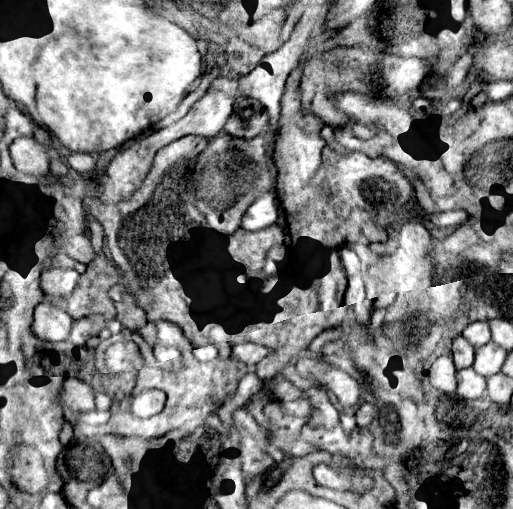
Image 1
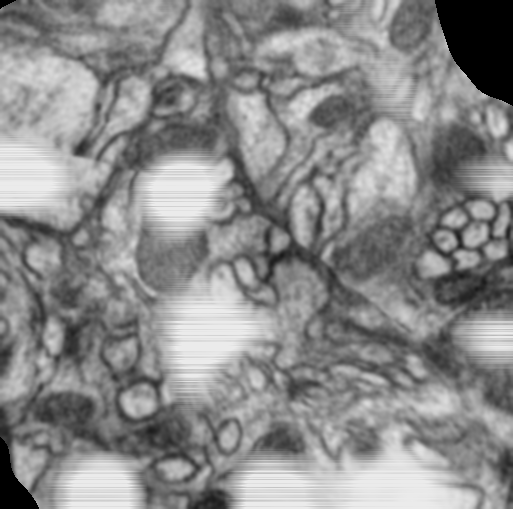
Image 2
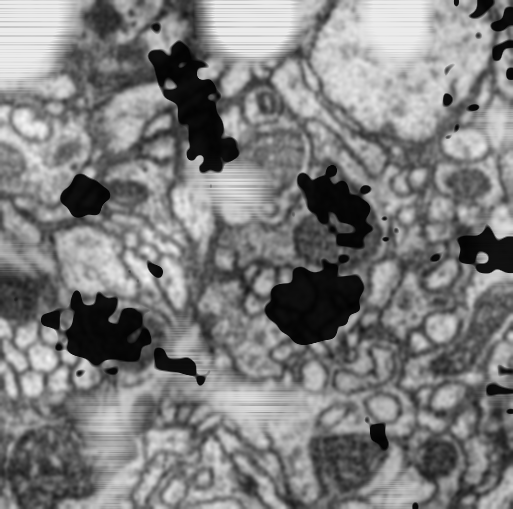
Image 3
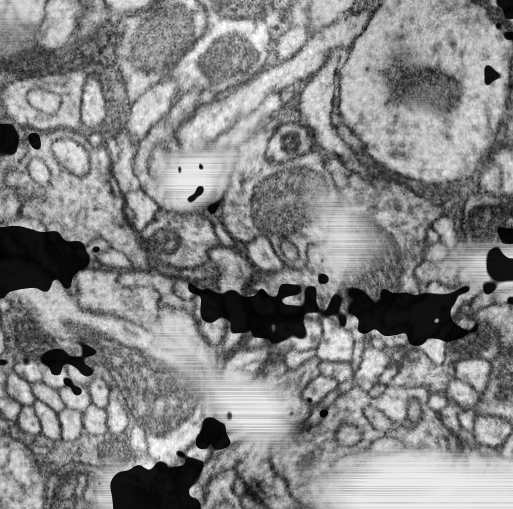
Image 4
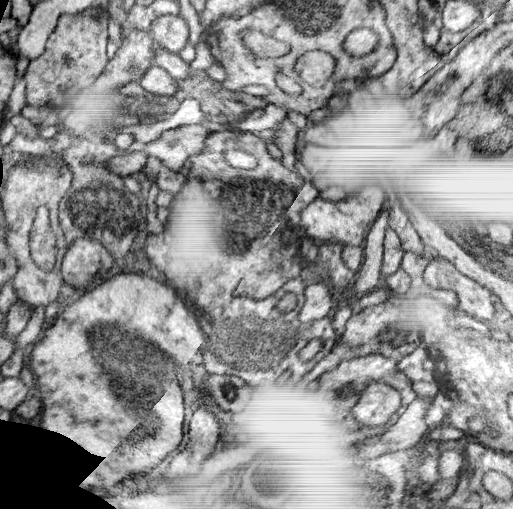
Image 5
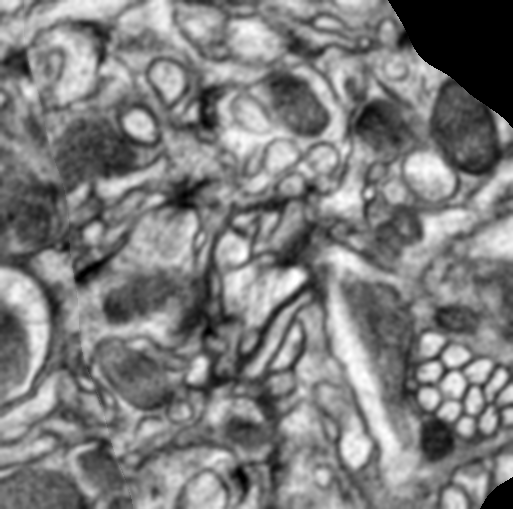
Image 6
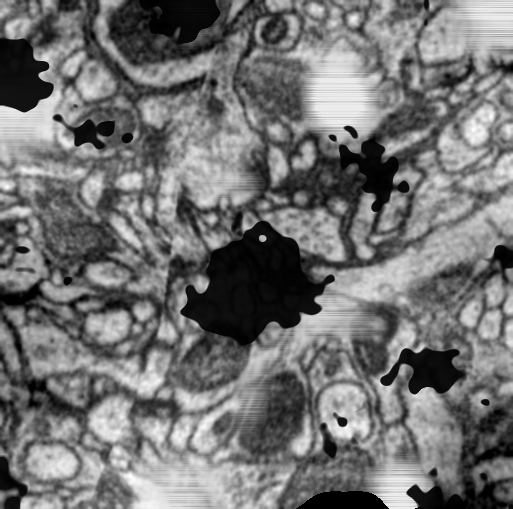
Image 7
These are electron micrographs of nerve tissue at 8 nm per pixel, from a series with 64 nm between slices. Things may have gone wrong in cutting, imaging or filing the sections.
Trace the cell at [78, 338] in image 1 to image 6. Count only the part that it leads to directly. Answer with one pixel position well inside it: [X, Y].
[150, 97]

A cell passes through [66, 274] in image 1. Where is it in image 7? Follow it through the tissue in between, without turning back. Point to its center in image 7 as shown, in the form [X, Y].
[92, 191]

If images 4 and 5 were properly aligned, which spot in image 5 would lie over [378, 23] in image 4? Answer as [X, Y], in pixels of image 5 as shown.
[117, 457]

